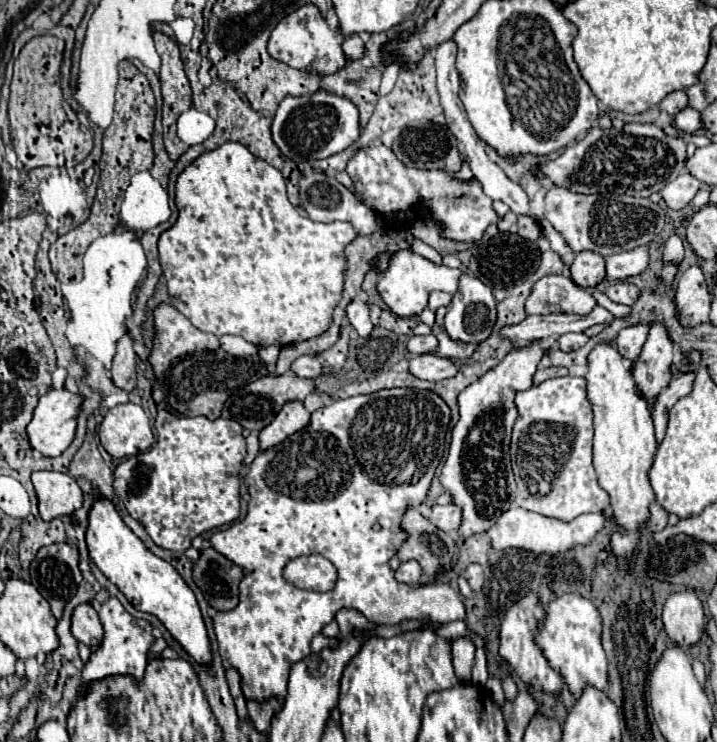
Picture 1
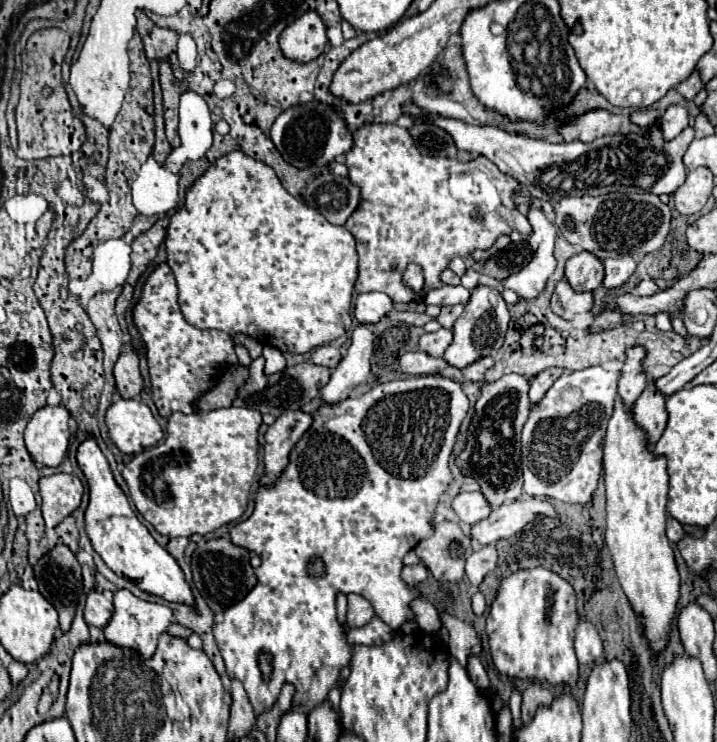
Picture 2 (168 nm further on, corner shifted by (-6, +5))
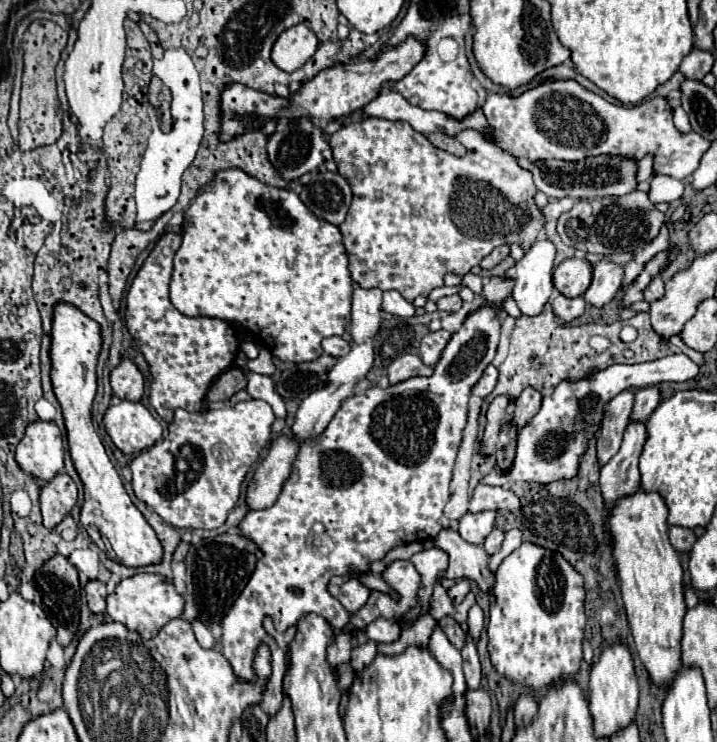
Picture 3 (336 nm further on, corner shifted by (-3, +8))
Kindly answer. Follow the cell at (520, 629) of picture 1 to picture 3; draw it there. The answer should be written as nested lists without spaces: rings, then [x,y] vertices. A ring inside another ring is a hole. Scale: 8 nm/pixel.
[[[523,542],[499,564],[495,578],[487,624],[495,670],[535,690],[577,674],[587,624],[583,576],[561,554]]]

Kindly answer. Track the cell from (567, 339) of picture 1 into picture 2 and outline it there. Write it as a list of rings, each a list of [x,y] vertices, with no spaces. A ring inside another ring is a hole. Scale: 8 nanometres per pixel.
[[[608,311],[608,313],[600,313],[598,317],[594,317],[592,325],[588,327],[590,333],[600,333],[600,331],[608,331],[622,325],[622,315],[618,311]]]

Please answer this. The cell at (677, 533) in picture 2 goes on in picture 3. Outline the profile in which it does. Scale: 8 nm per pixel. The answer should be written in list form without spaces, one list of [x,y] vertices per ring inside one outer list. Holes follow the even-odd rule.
[[[671,526],[669,538],[671,538],[671,544],[677,552],[689,552],[697,540],[697,536],[689,528],[681,528],[681,526]]]

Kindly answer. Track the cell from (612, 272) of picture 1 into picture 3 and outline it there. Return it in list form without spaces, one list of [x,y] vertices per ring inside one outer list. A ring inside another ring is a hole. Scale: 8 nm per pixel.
[[[601,260],[599,264],[593,266],[593,280],[583,298],[589,306],[603,308],[615,298],[617,290],[621,288],[621,282],[623,282],[623,268],[613,262]]]

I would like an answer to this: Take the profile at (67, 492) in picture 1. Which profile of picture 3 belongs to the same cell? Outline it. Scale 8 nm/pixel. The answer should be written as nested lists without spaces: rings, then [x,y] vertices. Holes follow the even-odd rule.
[[[61,472],[41,488],[41,514],[43,526],[55,528],[75,506],[77,486],[69,474]]]

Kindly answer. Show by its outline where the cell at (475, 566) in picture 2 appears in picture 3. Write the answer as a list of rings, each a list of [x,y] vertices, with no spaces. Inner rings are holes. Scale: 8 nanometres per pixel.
[[[495,526],[495,528],[491,530],[491,534],[487,536],[485,544],[483,544],[485,552],[487,552],[487,554],[495,554],[495,552],[499,552],[503,538],[505,538],[505,530],[501,530],[501,528],[497,528],[497,526]]]

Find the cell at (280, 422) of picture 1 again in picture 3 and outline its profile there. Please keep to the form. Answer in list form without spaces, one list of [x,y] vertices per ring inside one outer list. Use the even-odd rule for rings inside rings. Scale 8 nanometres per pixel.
[[[279,436],[269,454],[261,460],[259,468],[253,474],[253,482],[247,486],[247,508],[265,510],[277,500],[285,478],[291,472],[293,460],[299,452],[299,442],[291,436]]]

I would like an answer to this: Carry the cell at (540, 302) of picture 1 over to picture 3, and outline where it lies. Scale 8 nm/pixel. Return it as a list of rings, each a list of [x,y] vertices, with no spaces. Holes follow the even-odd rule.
[[[559,294],[557,298],[551,300],[551,306],[553,306],[555,316],[565,324],[573,322],[575,318],[579,318],[585,312],[585,300],[581,296],[579,298],[565,298]]]

